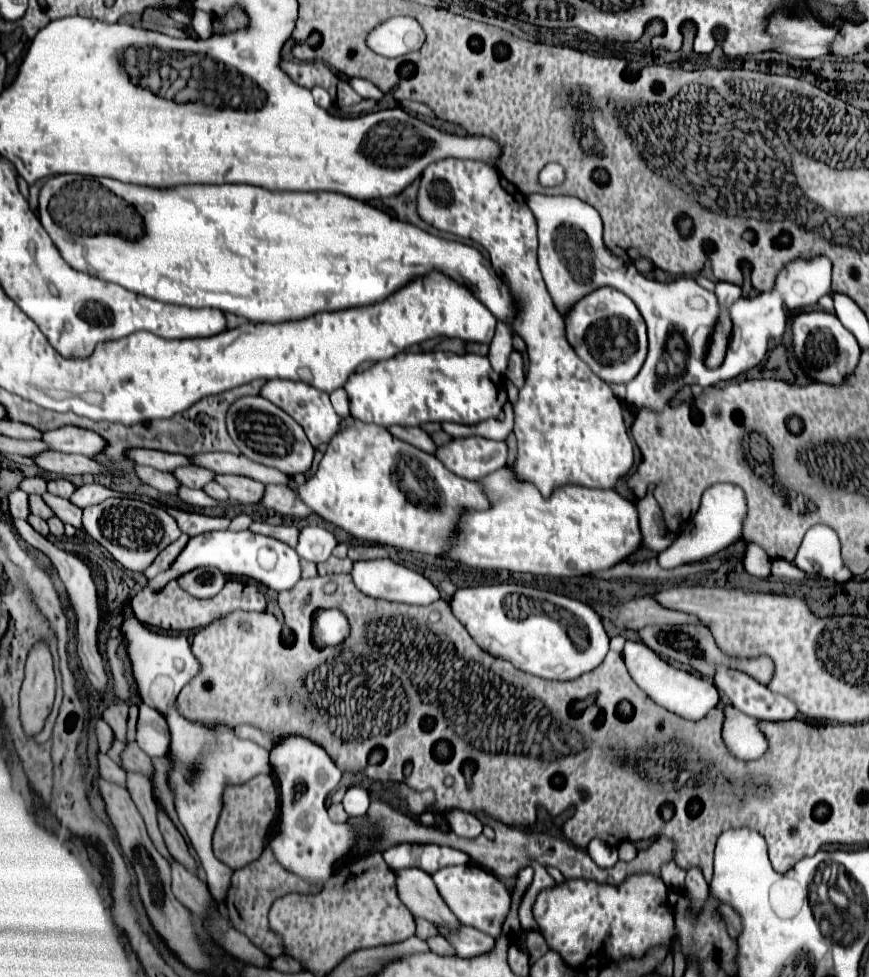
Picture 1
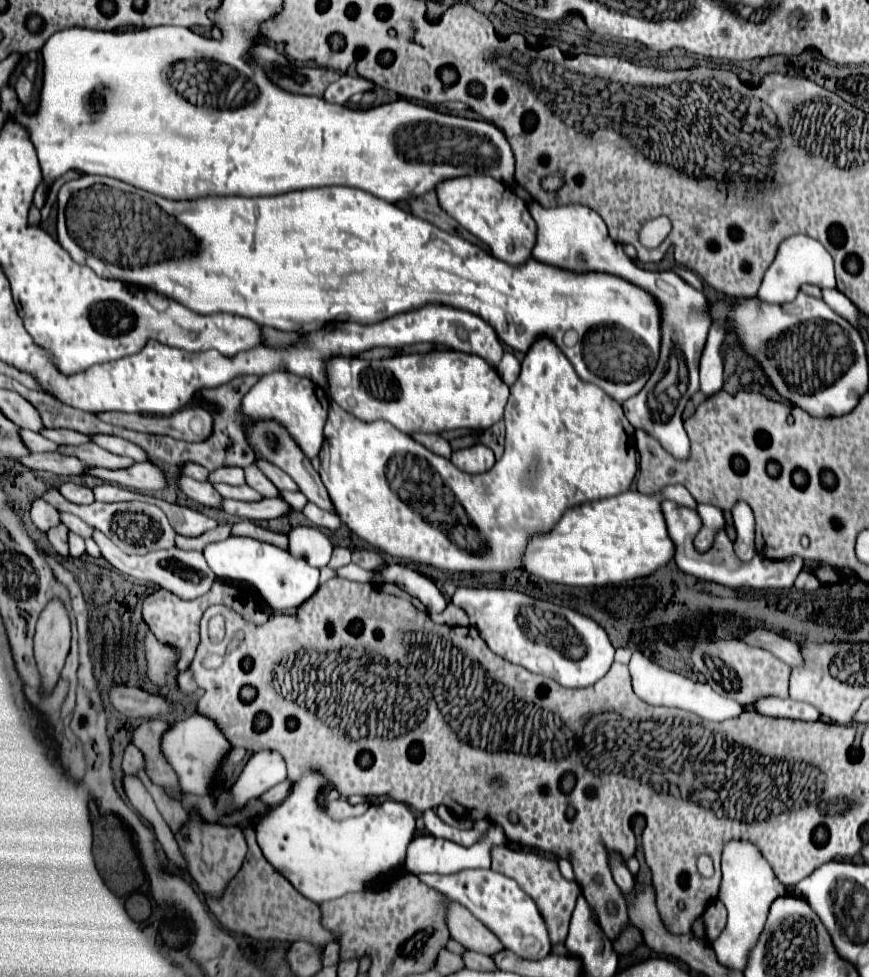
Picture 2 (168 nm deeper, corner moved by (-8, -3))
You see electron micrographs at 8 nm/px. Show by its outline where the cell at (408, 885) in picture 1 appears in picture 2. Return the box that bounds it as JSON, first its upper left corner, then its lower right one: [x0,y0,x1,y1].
[447,903,503,955]

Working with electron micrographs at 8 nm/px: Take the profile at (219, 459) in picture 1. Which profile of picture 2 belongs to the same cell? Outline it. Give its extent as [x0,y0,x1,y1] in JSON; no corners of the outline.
[257,461,299,491]

